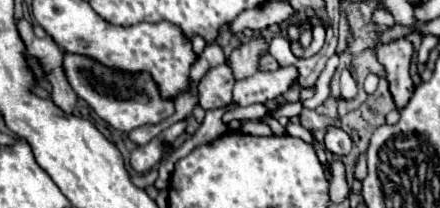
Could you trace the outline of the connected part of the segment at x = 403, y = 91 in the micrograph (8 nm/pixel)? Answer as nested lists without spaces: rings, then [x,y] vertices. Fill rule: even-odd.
[[[405,37],[375,49],[379,61],[387,69],[387,81],[399,109],[407,105],[407,99],[411,99],[411,91],[413,91],[413,81],[409,77],[409,63],[413,51],[415,51],[413,43],[407,41]]]

